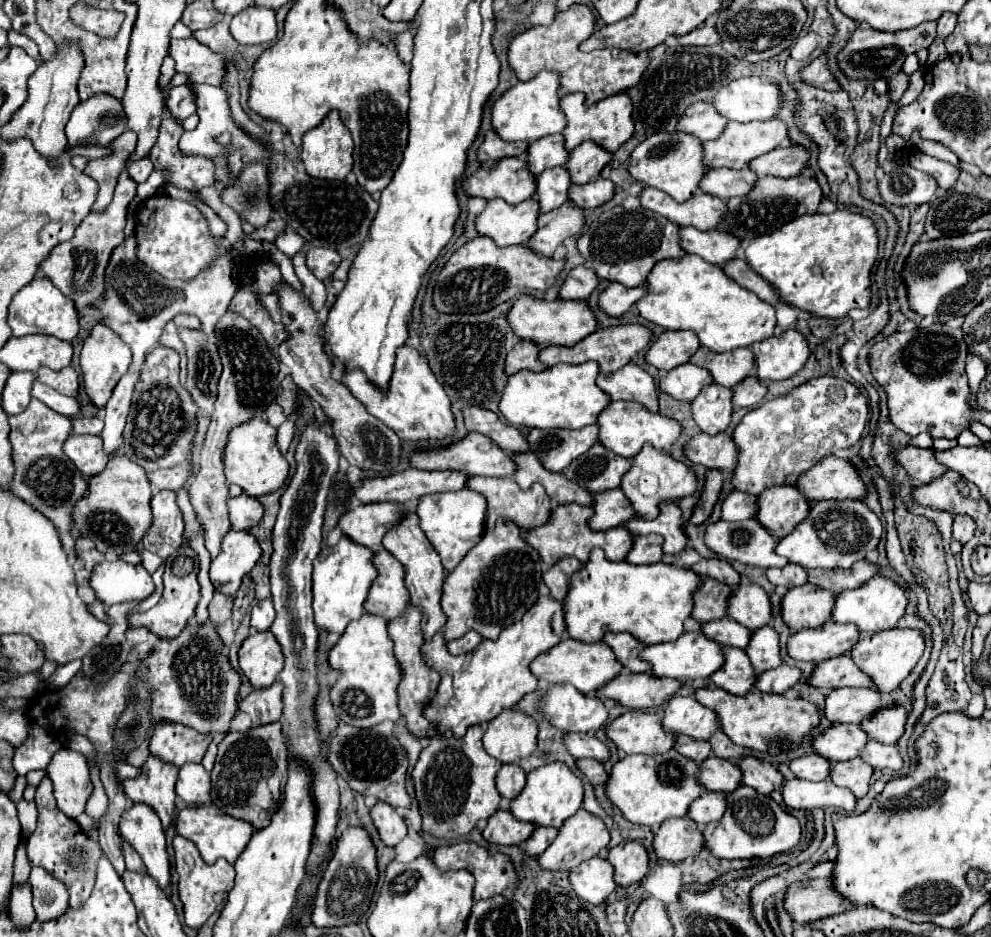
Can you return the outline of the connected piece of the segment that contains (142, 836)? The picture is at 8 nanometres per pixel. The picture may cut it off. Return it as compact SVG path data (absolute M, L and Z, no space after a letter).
M134 804L132 808L128 808L128 812L124 812L120 820L120 834L142 856L148 874L162 888L168 888L170 862L168 862L168 852L166 852L164 828L156 812L152 812L152 808L144 804Z

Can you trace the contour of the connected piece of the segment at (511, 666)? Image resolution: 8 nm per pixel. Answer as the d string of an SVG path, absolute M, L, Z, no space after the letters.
M542 598L540 602L536 602L520 622L504 628L504 632L500 632L498 640L482 640L474 652L462 654L462 656L452 656L446 650L446 642L442 638L440 632L436 632L436 636L432 636L430 642L424 642L424 660L428 660L428 664L440 672L442 682L438 686L436 696L430 700L428 706L424 706L424 718L430 720L436 728L436 736L444 736L444 732L452 732L454 738L462 738L466 734L468 726L476 726L476 724L484 724L490 722L496 714L500 714L506 708L512 708L518 704L518 700L530 692L536 690L538 686L538 678L530 672L528 664L542 652L550 650L552 646L556 646L562 636L564 636L566 628L564 628L564 610L562 604L552 600L552 598Z

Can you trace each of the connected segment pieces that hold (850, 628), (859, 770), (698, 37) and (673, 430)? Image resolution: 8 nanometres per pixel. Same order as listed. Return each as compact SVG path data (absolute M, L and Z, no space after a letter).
M828 622L820 628L808 628L794 632L788 638L786 652L794 660L822 662L834 656L848 654L858 640L858 628L854 624Z
M854 758L848 762L834 762L830 780L836 786L844 786L844 788L852 790L852 794L856 798L862 798L868 792L872 772L874 770L868 764L864 764L860 758Z
M700 26L700 28L680 36L678 42L682 46L712 46L718 42L718 34L716 34L716 28L712 28L712 26Z
M624 400L610 402L610 406L606 406L604 412L600 412L600 416L596 418L596 424L600 426L600 444L624 458L634 458L644 442L650 442L658 450L668 450L682 432L682 426L676 420L648 412L640 404Z

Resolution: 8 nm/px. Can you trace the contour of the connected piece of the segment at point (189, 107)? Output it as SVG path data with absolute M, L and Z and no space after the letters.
M182 84L182 86L174 86L170 90L170 96L164 102L164 108L172 114L174 120L182 122L186 120L190 114L196 112L196 104L194 104L194 94L190 84Z

